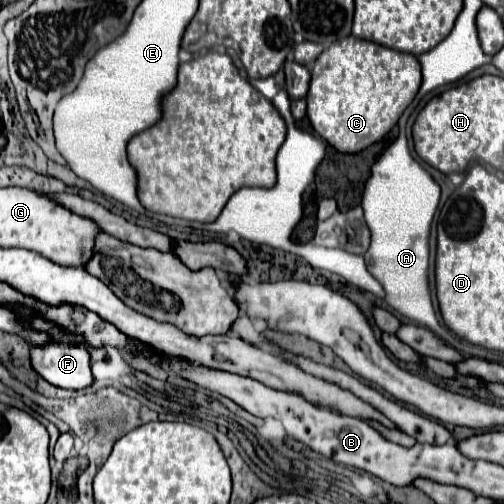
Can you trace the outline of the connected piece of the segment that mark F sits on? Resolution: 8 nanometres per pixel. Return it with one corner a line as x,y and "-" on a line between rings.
53,342
31,348
33,368
53,386
83,390
93,384
91,356
83,344

